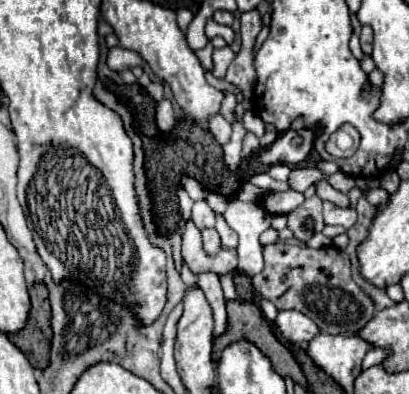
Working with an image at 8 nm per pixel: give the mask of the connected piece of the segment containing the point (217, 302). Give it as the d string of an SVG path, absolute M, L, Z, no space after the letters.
M201 273L199 275L199 287L203 289L211 309L213 309L213 317L215 317L215 329L213 329L213 337L221 335L225 325L227 325L227 313L225 313L225 297L221 291L221 283L219 283L219 275L217 273Z

